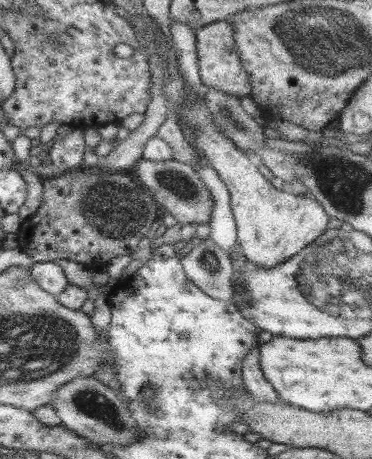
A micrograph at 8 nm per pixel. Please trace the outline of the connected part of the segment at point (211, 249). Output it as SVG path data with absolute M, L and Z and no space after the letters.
M209 238L194 241L184 253L187 277L207 295L233 301L234 271L230 255Z

